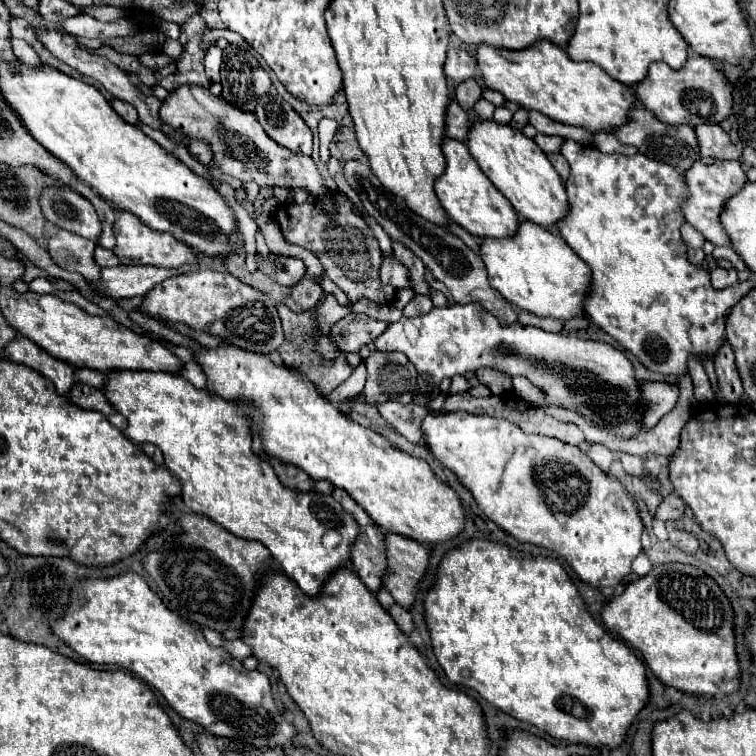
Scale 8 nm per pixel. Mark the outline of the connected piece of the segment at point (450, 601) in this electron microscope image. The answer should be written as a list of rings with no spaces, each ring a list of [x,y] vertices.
[[[469,540],[461,548],[455,548],[449,554],[445,554],[445,558],[439,566],[437,584],[425,596],[425,620],[427,620],[429,632],[431,632],[435,656],[441,664],[441,668],[445,670],[447,678],[453,684],[463,684],[463,686],[477,690],[489,704],[501,708],[505,714],[509,714],[517,720],[537,726],[539,730],[543,730],[545,734],[549,734],[555,740],[565,740],[567,744],[585,744],[585,746],[593,746],[593,748],[601,748],[601,746],[619,748],[625,742],[625,734],[627,734],[629,726],[633,724],[635,716],[649,702],[649,682],[645,676],[643,662],[637,658],[637,654],[625,642],[609,636],[593,620],[593,616],[587,610],[585,602],[581,600],[575,584],[571,582],[571,578],[567,576],[567,572],[555,558],[543,558],[543,556],[535,558],[535,556],[523,554],[519,550],[511,550],[505,544],[487,542],[487,540]]]

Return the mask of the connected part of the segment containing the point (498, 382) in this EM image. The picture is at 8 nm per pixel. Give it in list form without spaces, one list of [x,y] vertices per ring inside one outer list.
[[[485,368],[477,370],[475,374],[477,374],[479,382],[491,390],[491,394],[505,394],[505,392],[513,390],[511,376],[507,376],[507,374],[501,374],[497,370],[485,370]]]

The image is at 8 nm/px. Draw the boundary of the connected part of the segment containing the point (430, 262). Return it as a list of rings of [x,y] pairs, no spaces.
[[[347,160],[345,162],[345,180],[359,194],[365,212],[377,220],[377,224],[391,236],[391,240],[397,240],[397,242],[405,244],[417,258],[421,258],[425,268],[429,268],[431,274],[449,288],[449,292],[453,294],[455,302],[459,302],[459,304],[479,302],[481,308],[487,310],[489,314],[493,312],[495,318],[503,326],[509,326],[509,324],[517,322],[517,310],[497,290],[493,290],[489,286],[487,268],[485,268],[483,260],[469,246],[465,246],[461,238],[457,238],[457,236],[449,234],[447,230],[443,230],[443,228],[423,220],[421,216],[413,214],[413,210],[409,210],[407,204],[401,202],[399,196],[391,194],[389,190],[385,190],[381,186],[381,182],[371,172],[367,162]]]

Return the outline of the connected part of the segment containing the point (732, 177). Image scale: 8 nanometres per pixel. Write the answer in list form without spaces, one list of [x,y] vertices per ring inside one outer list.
[[[737,160],[715,162],[711,166],[695,162],[693,168],[687,170],[685,180],[687,180],[687,188],[689,188],[689,198],[683,204],[685,220],[689,224],[693,224],[705,236],[705,240],[713,242],[715,246],[731,246],[729,236],[725,234],[725,228],[721,226],[719,216],[721,216],[727,200],[731,196],[735,196],[745,186],[745,182],[747,182],[747,176],[745,176],[743,168],[741,168],[741,164]]]

